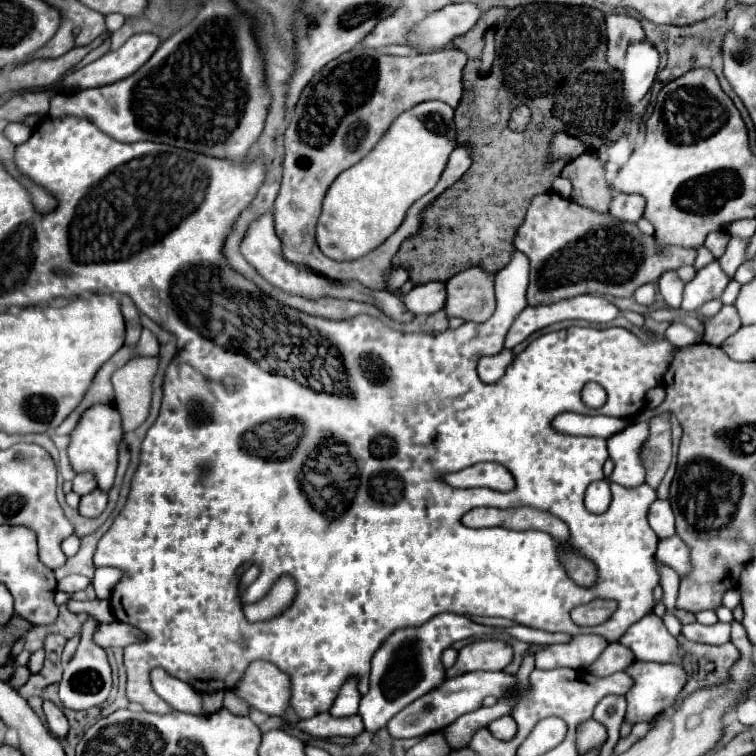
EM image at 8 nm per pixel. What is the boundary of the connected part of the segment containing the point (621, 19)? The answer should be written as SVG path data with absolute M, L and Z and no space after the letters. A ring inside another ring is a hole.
M610 15L606 17L606 39L608 39L608 51L606 61L610 67L620 69L626 49L632 43L638 43L644 39L644 31L638 23L638 19L628 15Z

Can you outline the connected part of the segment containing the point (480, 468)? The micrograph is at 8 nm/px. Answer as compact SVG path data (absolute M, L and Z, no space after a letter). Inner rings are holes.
M476 463L444 477L452 487L488 487L496 491L512 491L516 481L506 467L498 463Z

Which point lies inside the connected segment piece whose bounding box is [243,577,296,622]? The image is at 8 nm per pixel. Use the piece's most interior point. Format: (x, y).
(281, 595)

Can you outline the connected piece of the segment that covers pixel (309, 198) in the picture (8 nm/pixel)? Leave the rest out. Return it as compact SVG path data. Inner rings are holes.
M356 47L344 55L340 55L338 59L330 61L320 73L316 73L310 83L304 87L294 115L288 123L286 129L286 137L284 137L284 147L286 147L286 157L284 157L284 173L282 173L282 185L280 185L280 193L274 201L274 229L276 235L282 243L282 253L288 261L296 263L296 265L306 265L310 267L314 273L320 273L328 279L334 281L360 281L364 287L368 289L400 289L406 279L408 273L406 271L392 271L388 279L384 279L384 271L390 269L390 261L394 257L394 253L398 251L400 243L414 235L418 231L420 225L420 213L422 209L432 203L444 189L448 189L452 183L456 183L470 167L472 159L468 153L464 153L464 149L454 149L452 155L440 175L440 181L436 183L436 187L432 191L428 191L426 195L422 195L406 213L404 223L396 229L396 233L392 233L380 247L376 247L374 251L370 251L366 257L358 259L358 261L348 261L348 263L336 263L328 257L324 257L316 245L316 221L320 215L320 207L322 207L322 199L326 189L330 187L330 183L338 177L338 173L342 173L344 169L352 167L354 163L358 163L380 139L380 135L388 129L388 125L406 109L418 105L420 101L430 101L430 99L438 99L448 103L450 107L456 107L462 95L462 69L466 65L466 55L460 49L442 49L442 51L434 51L434 53L418 53L418 55L410 55L410 57L392 57L392 55L380 55L374 49L364 49L364 47Z

